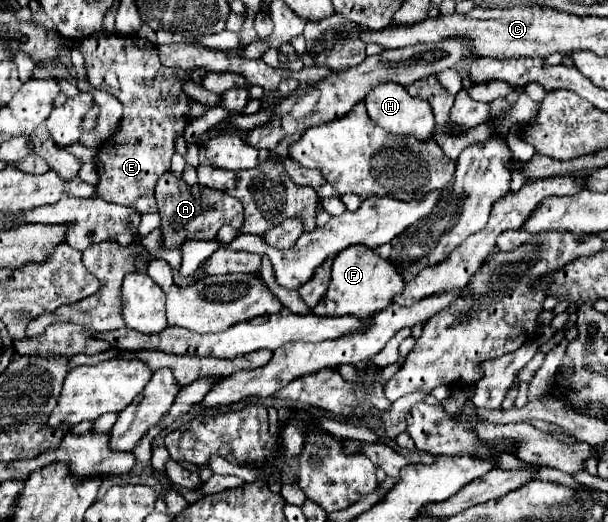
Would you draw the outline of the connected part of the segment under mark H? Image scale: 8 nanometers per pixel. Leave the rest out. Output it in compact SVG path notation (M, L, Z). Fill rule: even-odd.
M383 83L379 87L373 87L367 97L365 97L365 107L369 117L383 127L387 133L395 133L395 135L405 135L405 137L415 137L419 141L427 141L433 139L435 133L435 119L433 119L433 111L431 105L419 97L411 97L403 85L399 83Z

